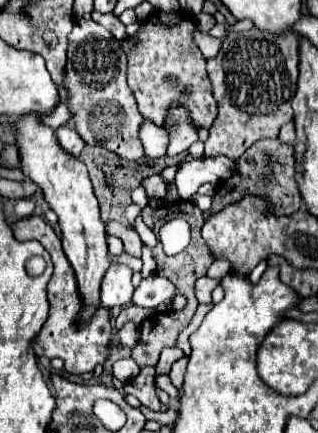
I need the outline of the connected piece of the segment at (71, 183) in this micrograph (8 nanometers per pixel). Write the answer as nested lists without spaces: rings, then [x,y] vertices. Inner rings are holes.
[[[28,114],[20,118],[16,128],[18,128],[18,148],[22,154],[20,168],[26,174],[26,178],[30,178],[42,188],[46,202],[58,216],[58,224],[62,230],[62,248],[76,272],[78,290],[84,300],[84,318],[88,320],[88,316],[100,306],[100,280],[110,266],[106,228],[104,222],[100,220],[98,200],[92,192],[88,170],[84,162],[66,154],[58,146],[58,138],[54,130],[44,128],[36,114]]]

